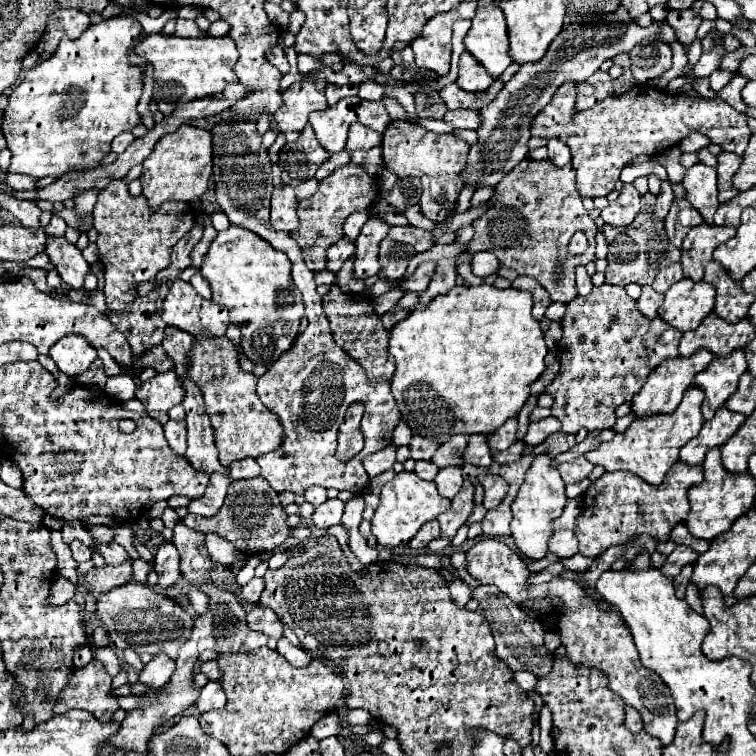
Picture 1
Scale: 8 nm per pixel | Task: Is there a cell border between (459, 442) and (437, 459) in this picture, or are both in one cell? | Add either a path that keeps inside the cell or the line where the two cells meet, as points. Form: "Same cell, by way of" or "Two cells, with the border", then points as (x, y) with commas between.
Same cell, by way of (446, 449)

